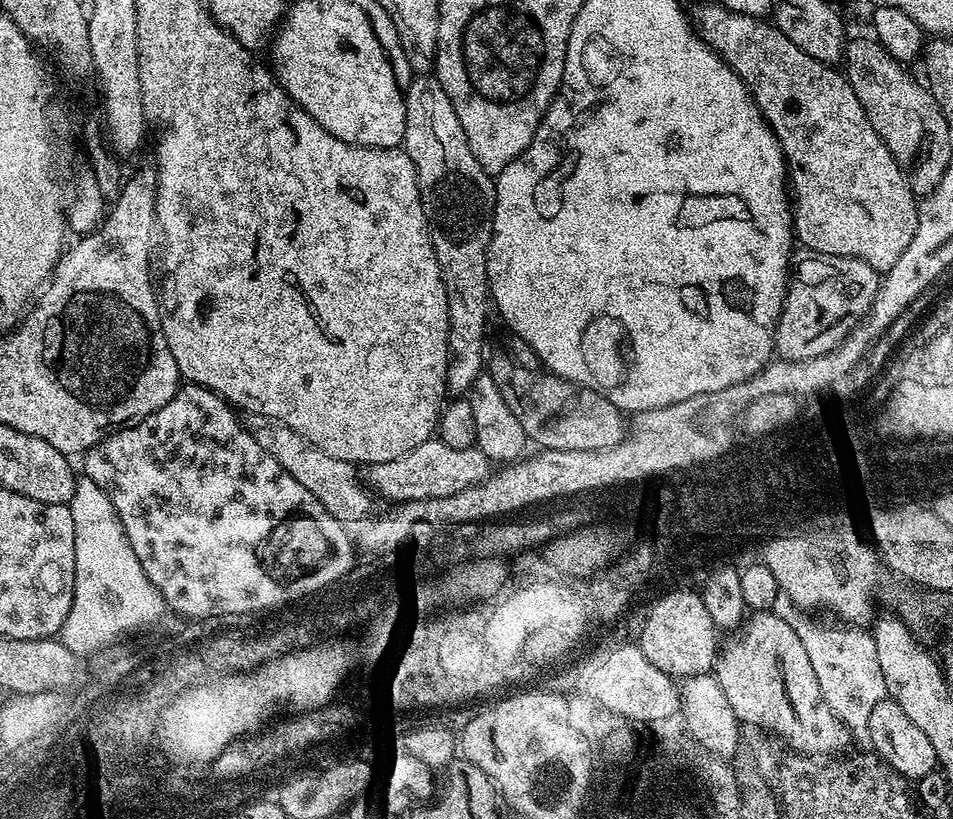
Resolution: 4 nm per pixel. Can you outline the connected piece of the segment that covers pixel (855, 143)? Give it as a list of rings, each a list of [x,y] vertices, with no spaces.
[[[718,2],[712,4],[700,4],[693,12],[690,12],[691,19],[698,29],[699,35],[704,37],[709,46],[716,49],[724,59],[724,63],[744,79],[744,83],[750,89],[750,95],[760,107],[760,112],[764,115],[764,121],[772,127],[772,133],[780,140],[780,145],[784,151],[787,171],[790,173],[790,196],[794,201],[794,236],[809,248],[809,253],[825,256],[845,256],[866,262],[878,273],[889,272],[898,258],[902,258],[902,252],[906,246],[910,246],[910,238],[914,238],[914,230],[918,226],[918,200],[914,195],[912,187],[908,185],[908,178],[904,171],[898,166],[898,162],[890,154],[890,150],[882,142],[882,138],[870,126],[866,114],[862,110],[862,102],[854,94],[850,86],[847,75],[843,71],[837,70],[833,65],[823,64],[817,58],[811,57],[805,50],[799,49],[786,36],[786,34],[776,28],[775,23],[764,18],[747,16],[741,12],[731,12],[729,8],[724,8]]]

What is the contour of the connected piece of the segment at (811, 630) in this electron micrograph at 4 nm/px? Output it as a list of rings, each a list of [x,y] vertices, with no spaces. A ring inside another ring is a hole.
[[[798,614],[792,625],[816,673],[821,701],[855,739],[867,741],[870,713],[878,702],[887,697],[873,635],[860,626],[828,626],[811,618],[808,614]]]

